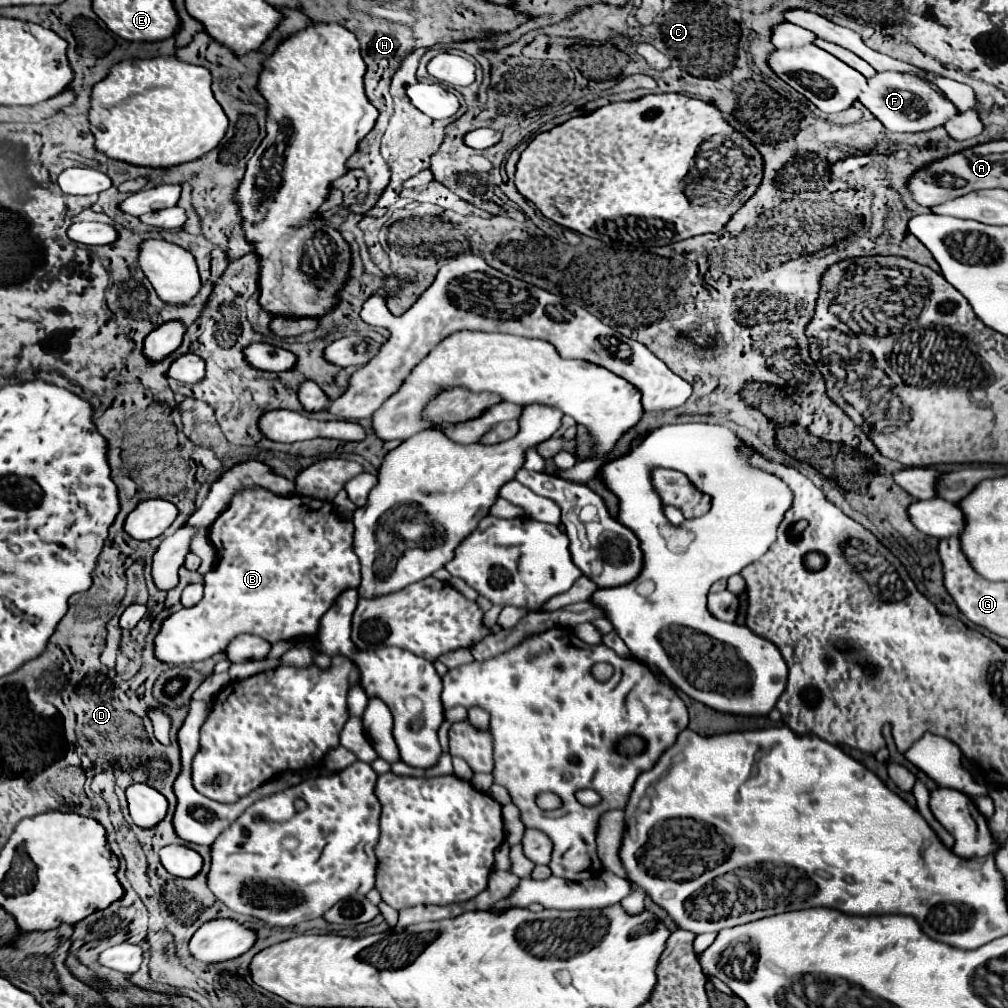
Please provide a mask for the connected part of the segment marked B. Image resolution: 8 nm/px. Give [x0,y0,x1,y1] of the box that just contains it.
[156,487,360,665]

